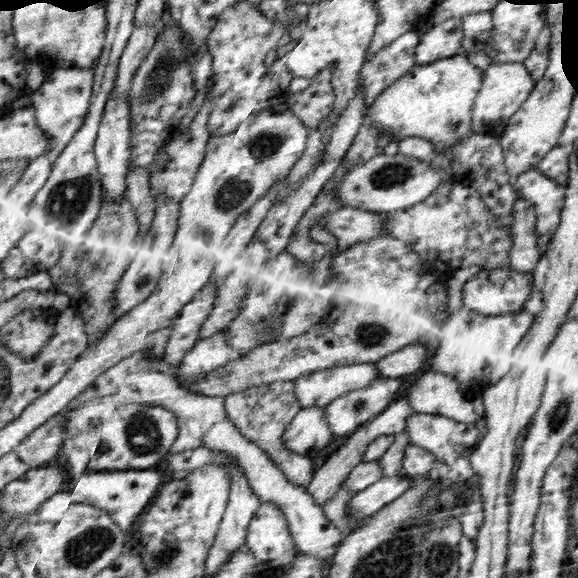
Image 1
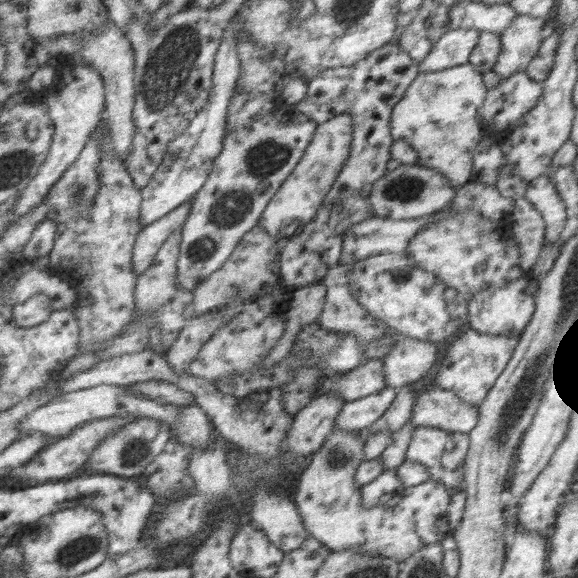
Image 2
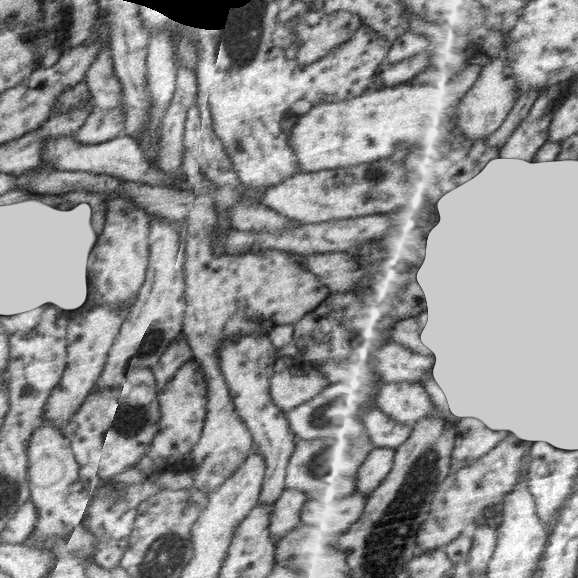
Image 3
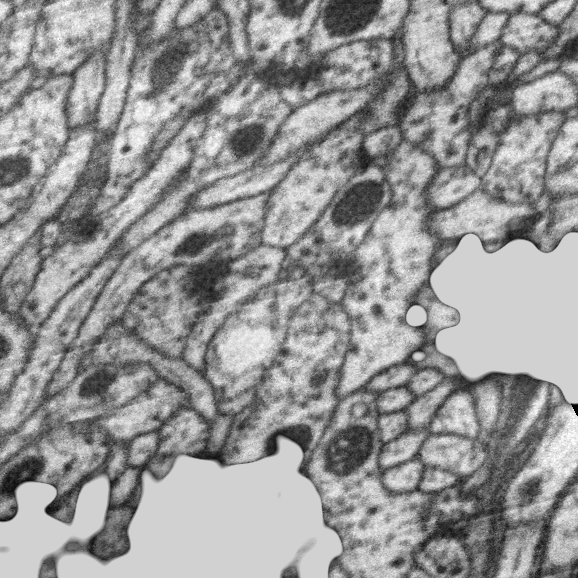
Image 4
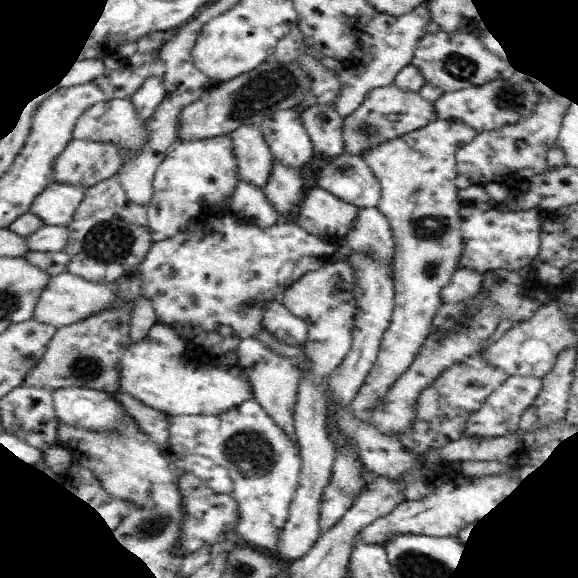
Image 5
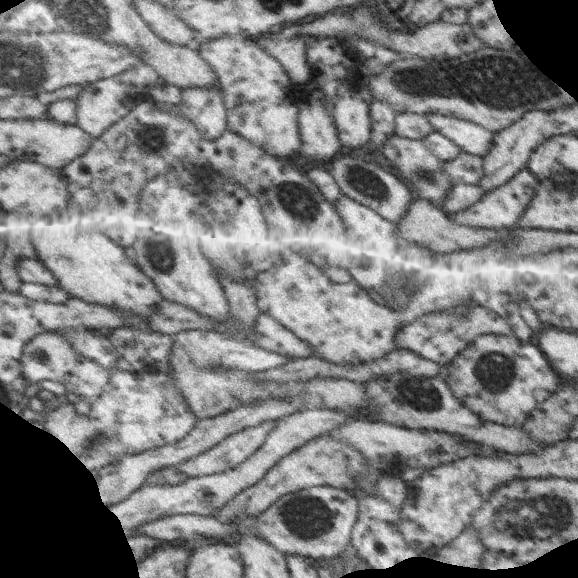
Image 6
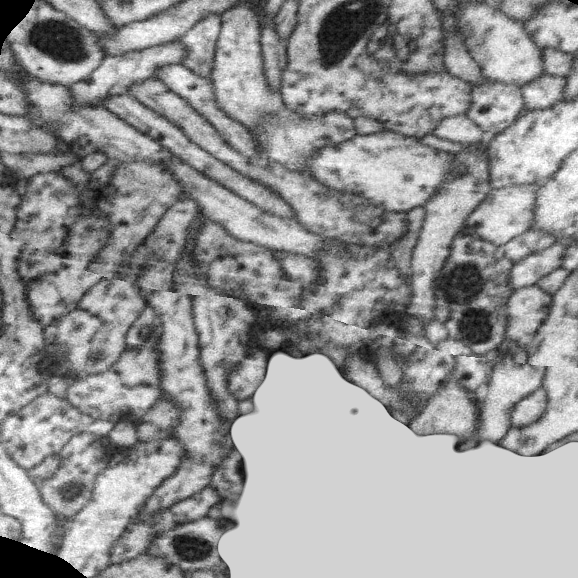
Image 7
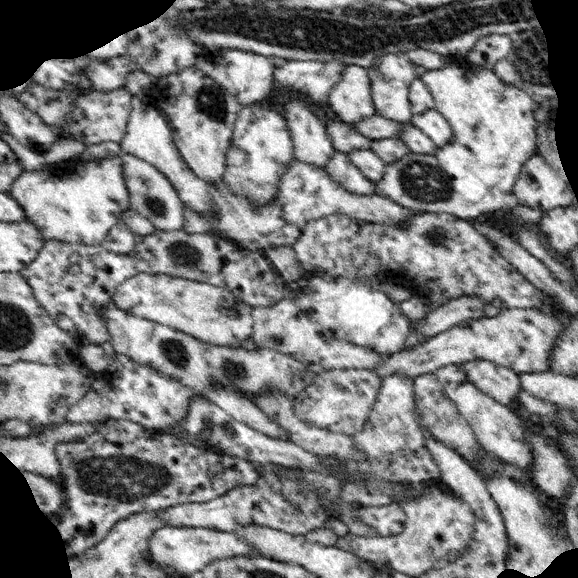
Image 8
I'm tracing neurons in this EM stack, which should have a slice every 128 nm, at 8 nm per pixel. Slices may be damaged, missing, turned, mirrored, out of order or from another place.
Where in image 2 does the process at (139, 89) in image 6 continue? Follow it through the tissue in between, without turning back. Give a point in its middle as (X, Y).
(541, 193)

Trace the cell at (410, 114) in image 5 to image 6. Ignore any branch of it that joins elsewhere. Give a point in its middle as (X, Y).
(416, 162)

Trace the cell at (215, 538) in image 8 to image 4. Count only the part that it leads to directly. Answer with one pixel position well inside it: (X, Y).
(90, 81)

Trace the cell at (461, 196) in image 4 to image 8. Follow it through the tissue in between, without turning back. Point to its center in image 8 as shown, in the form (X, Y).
(151, 193)

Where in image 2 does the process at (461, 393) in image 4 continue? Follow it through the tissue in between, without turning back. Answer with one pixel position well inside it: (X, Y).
(436, 408)

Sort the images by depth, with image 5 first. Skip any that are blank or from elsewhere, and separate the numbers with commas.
5, 7, 3, 6, 1, 2, 8, 4

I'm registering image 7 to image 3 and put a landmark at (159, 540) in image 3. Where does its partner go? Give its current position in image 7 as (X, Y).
(75, 472)

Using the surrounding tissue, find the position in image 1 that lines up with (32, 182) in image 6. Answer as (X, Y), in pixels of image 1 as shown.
(498, 102)

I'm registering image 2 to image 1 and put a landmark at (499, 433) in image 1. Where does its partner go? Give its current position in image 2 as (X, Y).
(488, 441)

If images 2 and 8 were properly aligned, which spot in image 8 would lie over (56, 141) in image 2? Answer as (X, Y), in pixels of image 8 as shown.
(228, 558)

